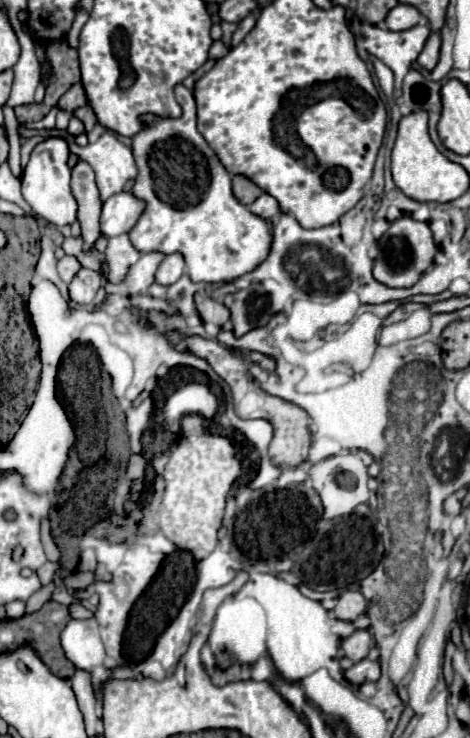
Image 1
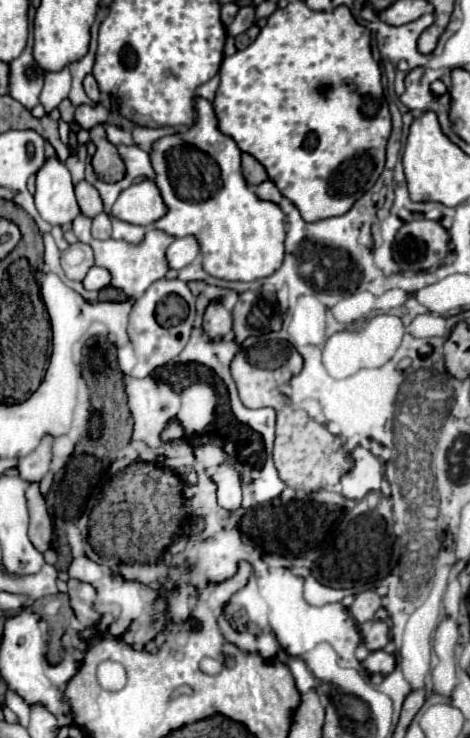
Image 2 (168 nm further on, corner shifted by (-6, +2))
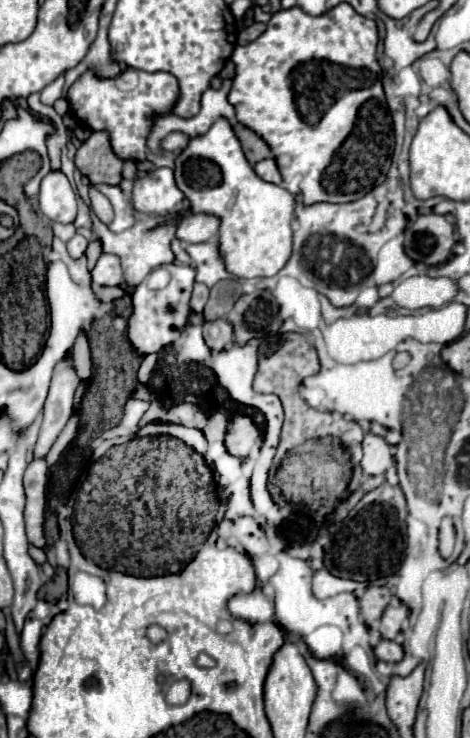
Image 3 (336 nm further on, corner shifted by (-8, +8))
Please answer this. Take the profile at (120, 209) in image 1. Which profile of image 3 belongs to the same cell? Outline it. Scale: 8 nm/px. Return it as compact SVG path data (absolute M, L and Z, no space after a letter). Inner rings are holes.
M124 162L124 178L134 180L132 206L142 214L166 214L172 212L182 200L182 192L174 184L174 172L170 168L156 168L148 176L136 176L136 164Z

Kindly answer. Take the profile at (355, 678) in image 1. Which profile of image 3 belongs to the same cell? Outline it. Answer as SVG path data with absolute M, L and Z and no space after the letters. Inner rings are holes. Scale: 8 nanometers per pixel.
M382 640L376 648L374 648L374 654L378 660L384 660L384 662L400 662L402 656L404 656L404 650L400 644L392 642L392 640Z

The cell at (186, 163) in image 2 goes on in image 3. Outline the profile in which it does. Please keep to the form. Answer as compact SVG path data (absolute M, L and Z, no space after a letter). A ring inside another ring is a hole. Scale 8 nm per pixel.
M218 118L206 134L196 136L196 138L192 138L192 140L188 142L188 146L186 146L186 148L176 156L176 160L174 160L174 180L176 180L176 186L184 192L186 200L188 200L188 204L190 204L190 212L192 212L192 214L212 214L212 216L216 216L216 218L220 220L220 228L218 228L218 252L220 252L220 256L222 256L222 260L224 260L224 266L226 266L226 270L228 270L230 274L234 274L234 276L238 276L238 278L258 278L258 276L274 276L274 274L278 274L278 272L284 268L284 264L288 262L290 252L292 252L292 228L290 228L290 222L292 222L292 218L294 218L294 196L292 196L290 192L286 192L282 186L264 182L262 178L256 176L254 168L248 164L248 160L246 160L246 156L244 156L244 152L242 152L240 140L236 138L236 132L234 132L234 128L232 128L230 120Z

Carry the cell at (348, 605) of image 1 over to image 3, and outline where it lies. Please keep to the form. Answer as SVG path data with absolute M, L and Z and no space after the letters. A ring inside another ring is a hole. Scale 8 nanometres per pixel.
M370 586L364 596L360 598L360 614L366 622L380 620L384 608L388 606L388 600L392 598L392 592L388 592L386 586Z

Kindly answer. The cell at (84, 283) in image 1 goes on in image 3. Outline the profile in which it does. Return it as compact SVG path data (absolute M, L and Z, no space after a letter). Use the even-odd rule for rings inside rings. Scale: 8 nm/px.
M102 254L92 270L92 280L94 284L100 284L100 286L124 288L124 276L122 276L122 266L118 256Z

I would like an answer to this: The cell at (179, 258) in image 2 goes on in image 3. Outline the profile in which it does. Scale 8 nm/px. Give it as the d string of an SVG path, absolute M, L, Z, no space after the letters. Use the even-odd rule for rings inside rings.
M202 214L186 216L176 230L176 238L182 240L184 244L202 244L216 238L216 234L218 234L218 218Z

